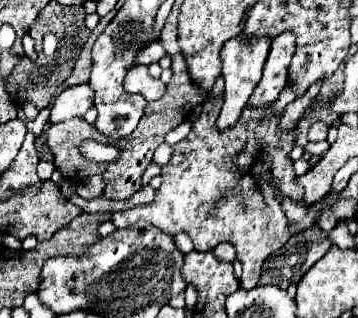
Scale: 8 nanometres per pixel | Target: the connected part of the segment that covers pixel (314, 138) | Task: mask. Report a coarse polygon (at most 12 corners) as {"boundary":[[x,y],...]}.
{"boundary":[[314,122],[308,130],[310,142],[326,140],[328,126],[324,122]]}

